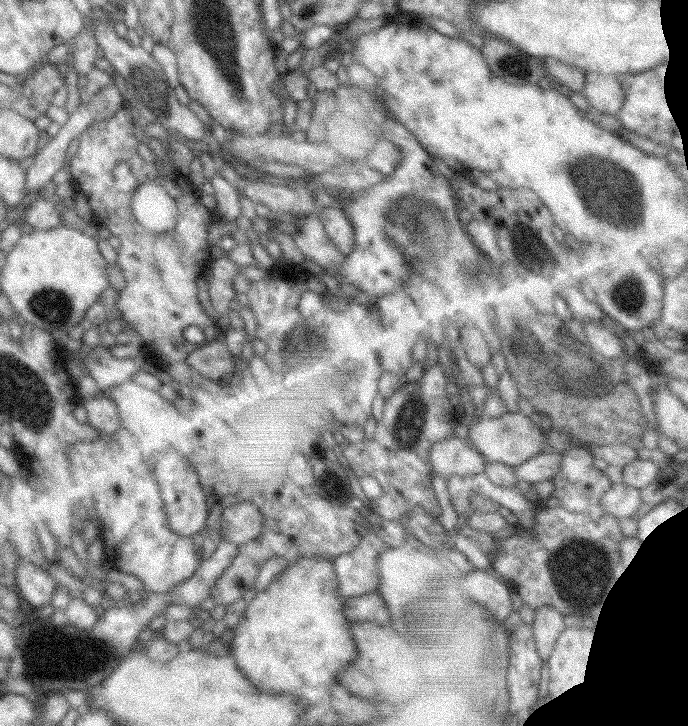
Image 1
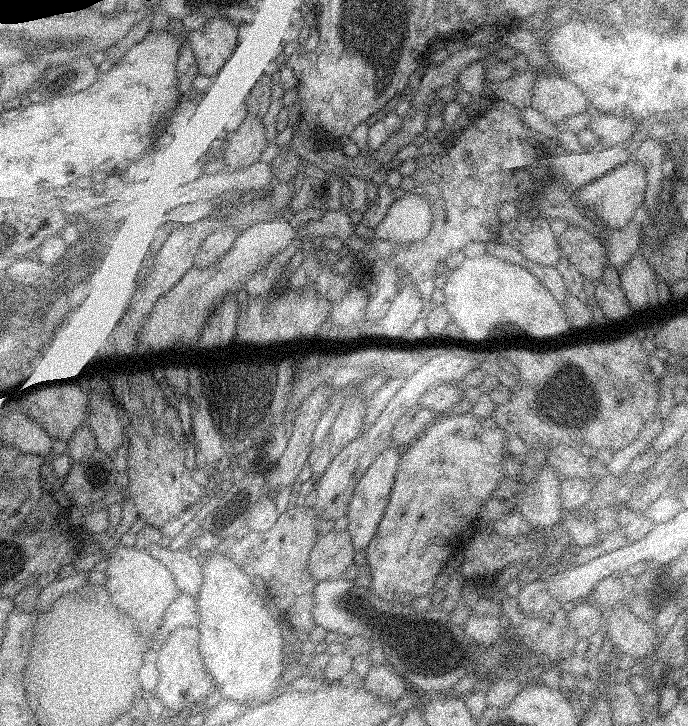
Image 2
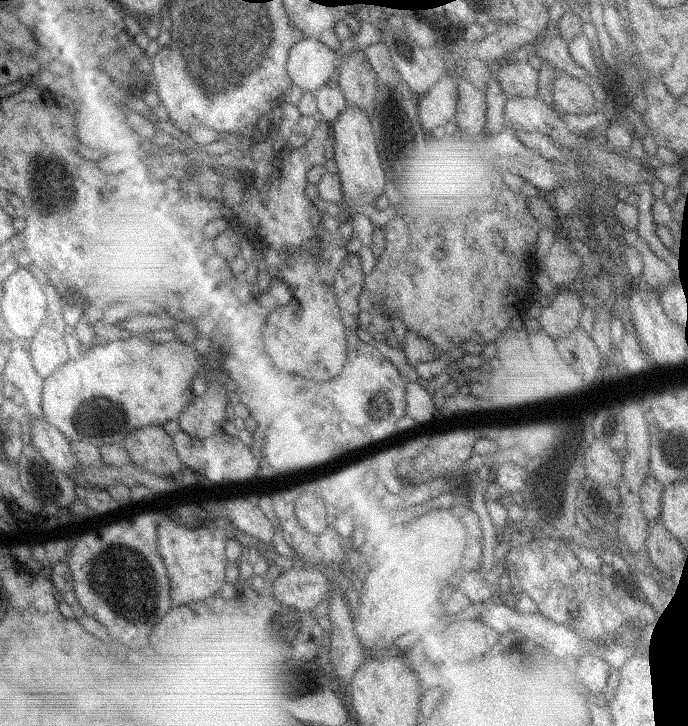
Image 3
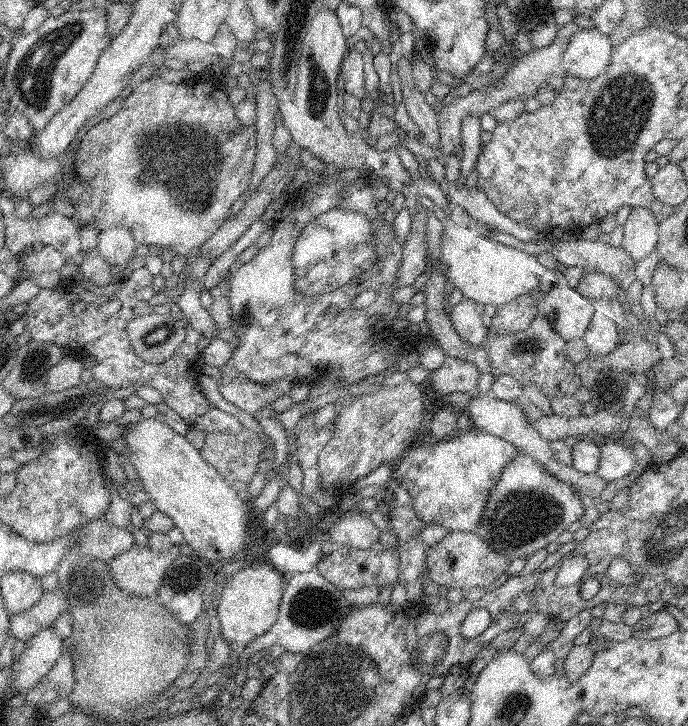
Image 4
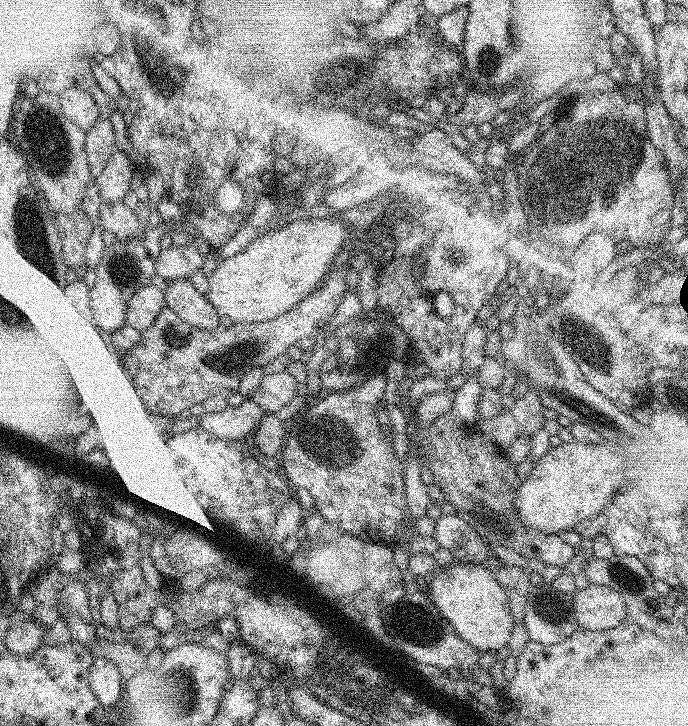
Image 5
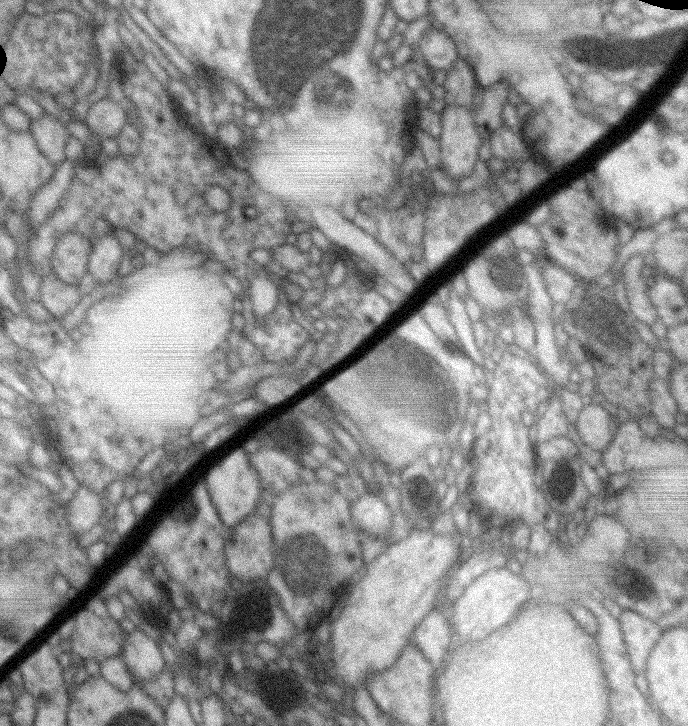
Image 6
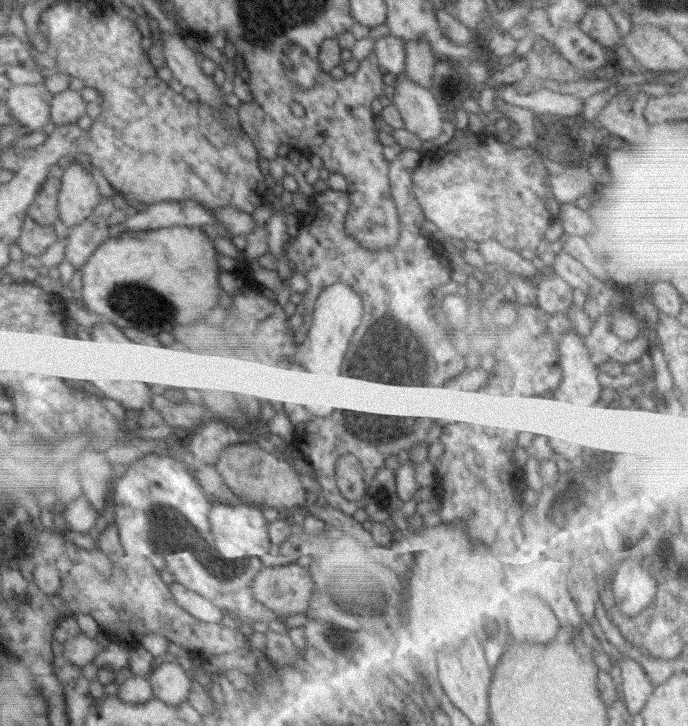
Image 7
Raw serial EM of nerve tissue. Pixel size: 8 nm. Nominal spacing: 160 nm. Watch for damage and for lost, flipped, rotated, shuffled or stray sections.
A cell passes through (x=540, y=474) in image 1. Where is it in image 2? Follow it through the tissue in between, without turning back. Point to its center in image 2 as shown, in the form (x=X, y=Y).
(x=17, y=429)

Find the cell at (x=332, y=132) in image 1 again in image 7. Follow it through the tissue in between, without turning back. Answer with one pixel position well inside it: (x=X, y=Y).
(x=419, y=110)

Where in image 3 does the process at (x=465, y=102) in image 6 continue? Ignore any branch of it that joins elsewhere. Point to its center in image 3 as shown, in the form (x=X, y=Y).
(x=355, y=75)

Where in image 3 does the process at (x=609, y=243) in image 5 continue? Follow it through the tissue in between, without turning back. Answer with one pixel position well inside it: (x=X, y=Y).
(x=513, y=350)

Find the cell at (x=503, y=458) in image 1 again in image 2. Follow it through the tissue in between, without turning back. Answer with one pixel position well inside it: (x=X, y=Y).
(x=58, y=409)

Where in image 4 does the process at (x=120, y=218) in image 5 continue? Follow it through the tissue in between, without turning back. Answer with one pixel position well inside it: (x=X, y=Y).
(x=596, y=256)

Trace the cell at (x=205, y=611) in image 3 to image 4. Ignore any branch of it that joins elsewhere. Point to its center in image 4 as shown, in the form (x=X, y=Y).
(x=464, y=560)

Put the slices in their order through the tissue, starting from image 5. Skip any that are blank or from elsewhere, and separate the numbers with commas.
5, 4, 3, 7, 6, 2, 1

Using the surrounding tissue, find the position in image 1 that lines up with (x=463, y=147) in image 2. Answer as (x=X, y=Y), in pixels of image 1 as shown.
(x=135, y=131)

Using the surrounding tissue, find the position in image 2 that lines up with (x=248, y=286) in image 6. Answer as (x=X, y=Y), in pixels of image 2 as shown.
(x=412, y=264)

